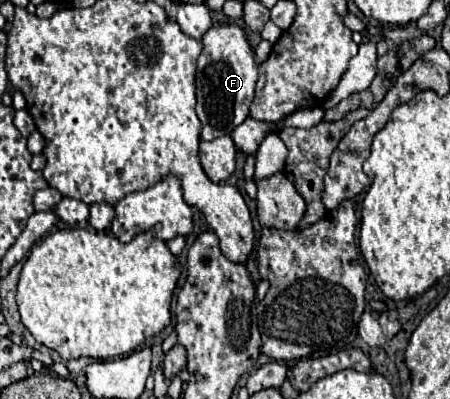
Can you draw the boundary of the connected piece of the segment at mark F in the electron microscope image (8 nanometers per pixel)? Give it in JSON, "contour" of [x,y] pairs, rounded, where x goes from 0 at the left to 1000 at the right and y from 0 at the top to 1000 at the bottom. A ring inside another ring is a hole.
{"contour":[[[520,60],[471,65],[449,95],[449,135],[440,140],[436,180],[436,286],[449,306],[449,351],[476,351],[511,336],[551,296],[551,271],[564,246],[573,201],[573,160],[538,70]]]}

